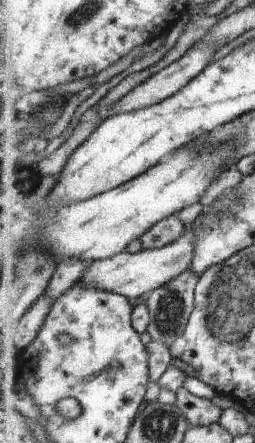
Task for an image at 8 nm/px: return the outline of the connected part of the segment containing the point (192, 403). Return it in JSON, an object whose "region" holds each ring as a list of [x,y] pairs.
{"region":[[[183,387],[175,395],[175,404],[186,415],[191,426],[196,427],[220,422],[223,410],[219,406],[215,406],[211,399],[193,396]]]}

